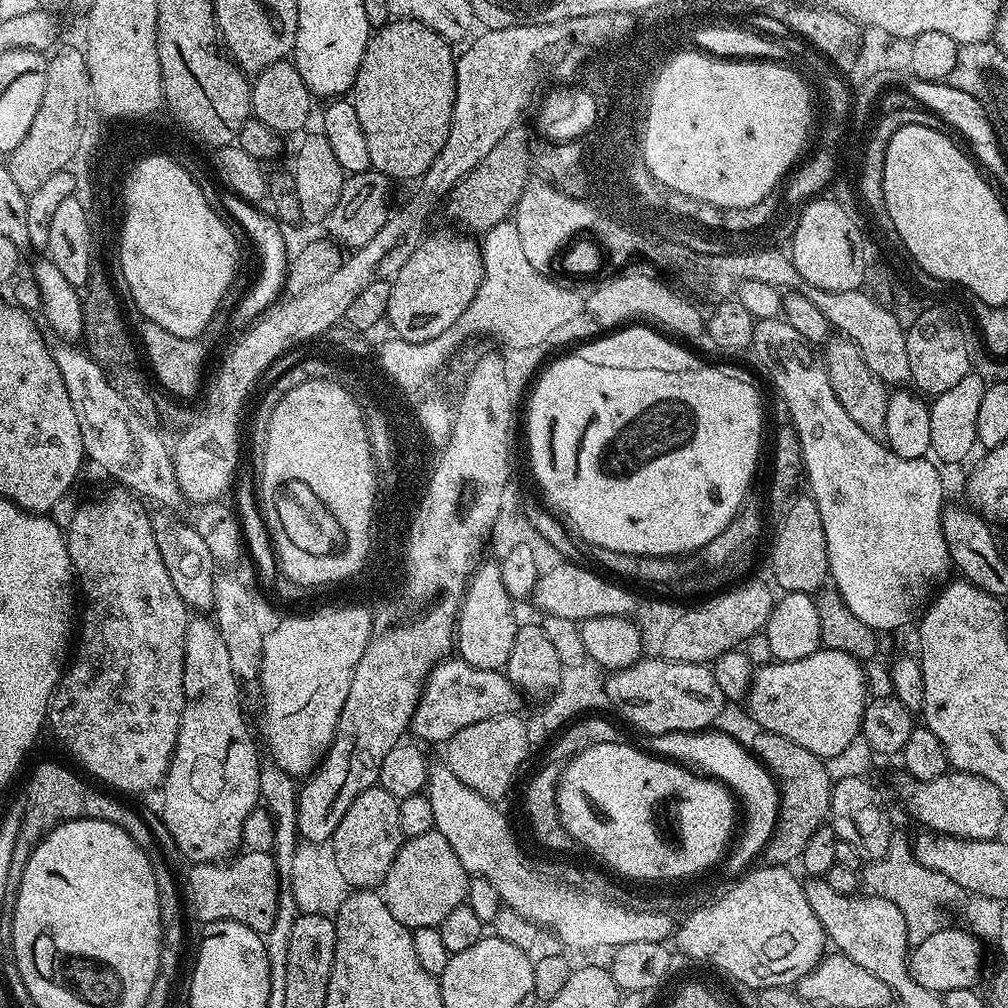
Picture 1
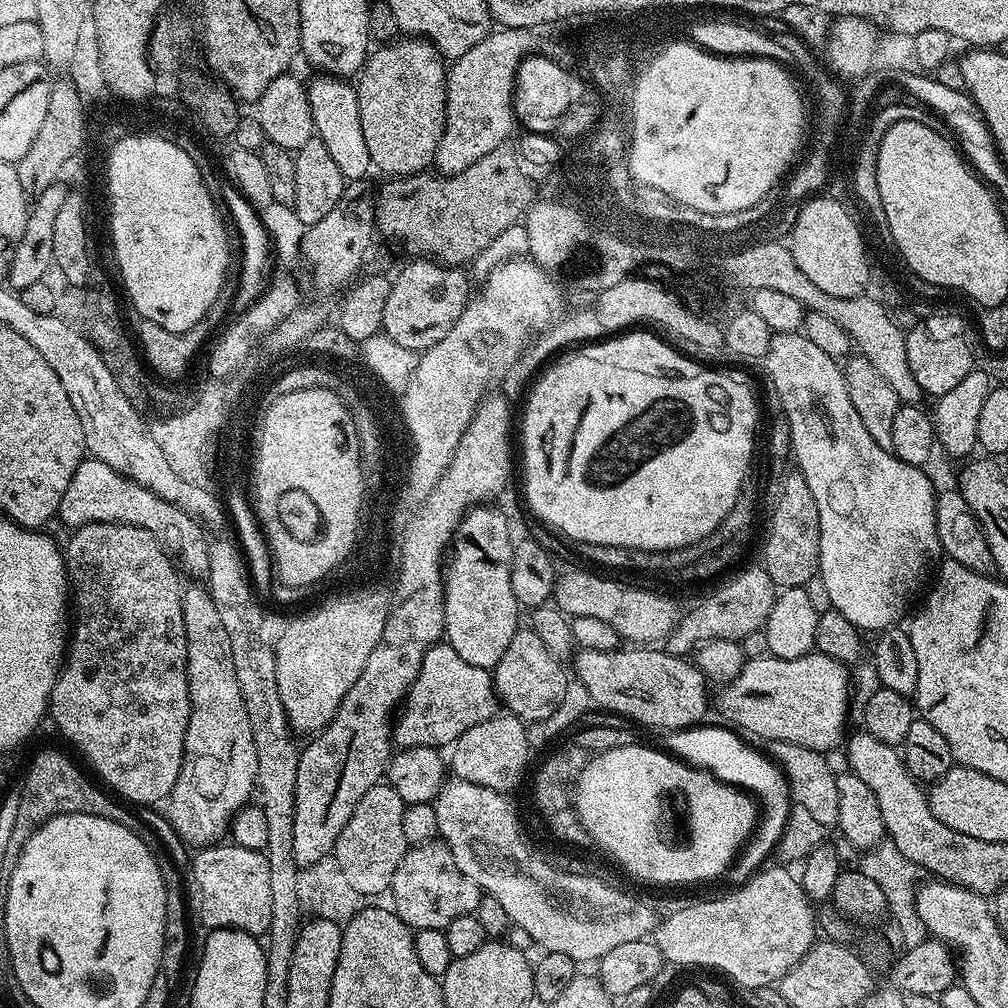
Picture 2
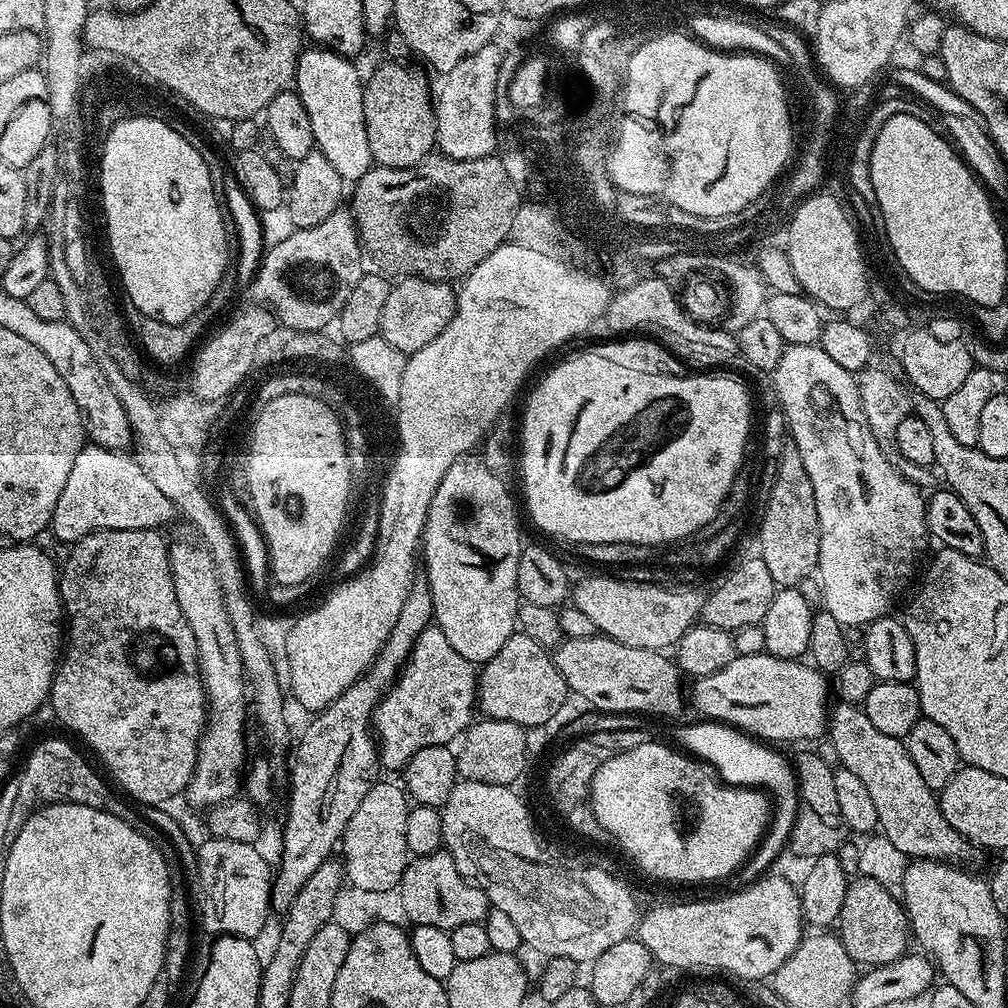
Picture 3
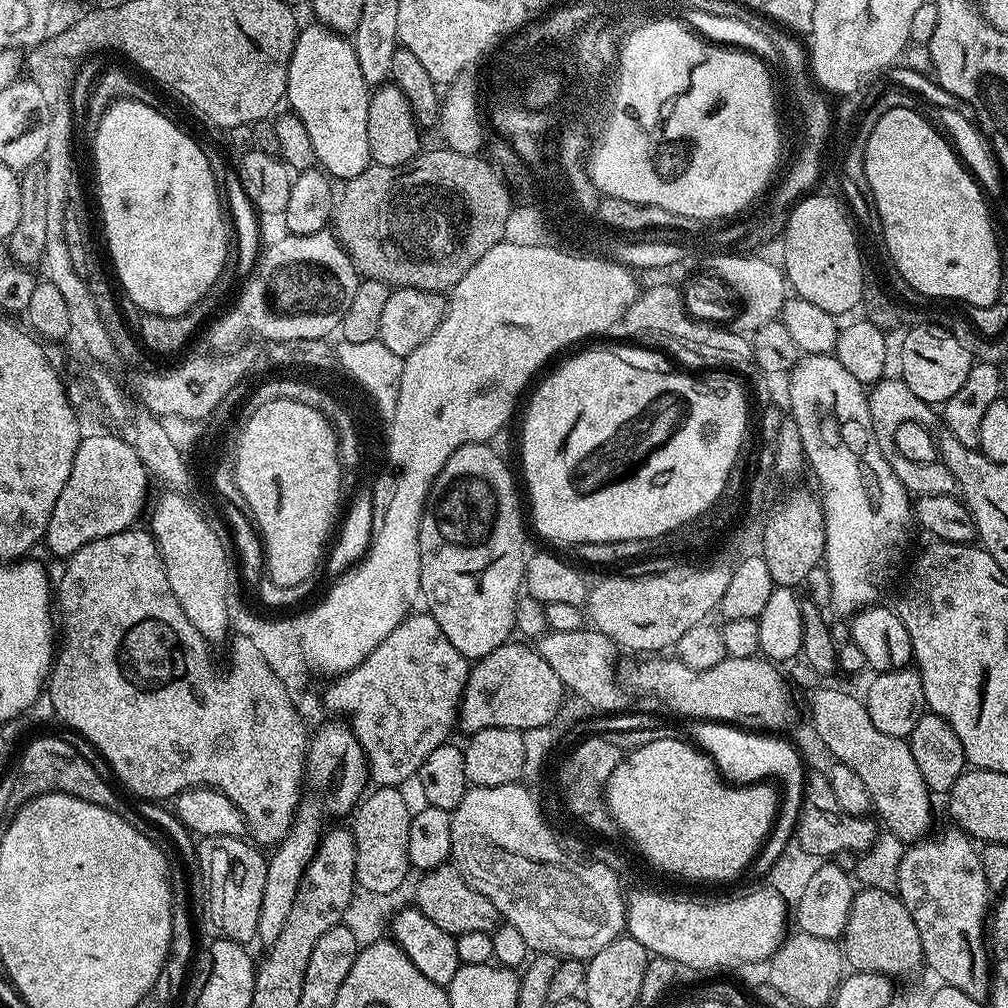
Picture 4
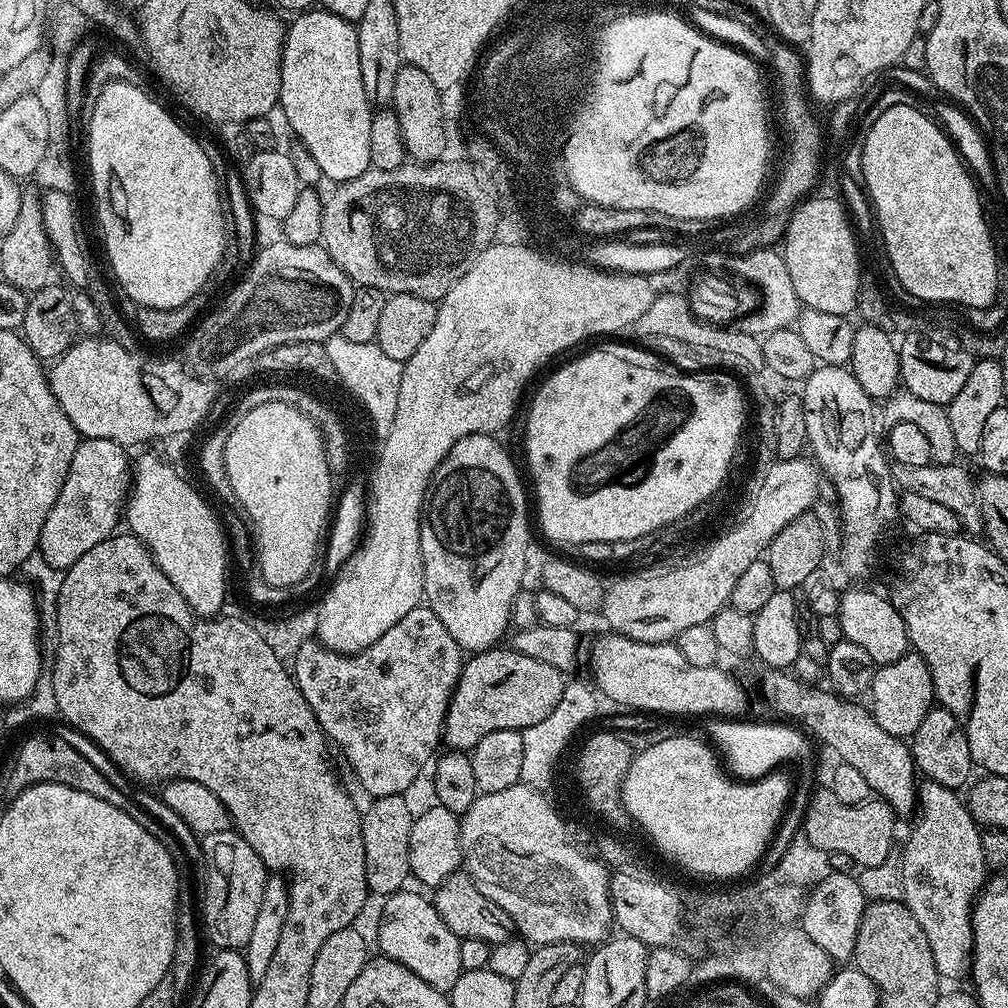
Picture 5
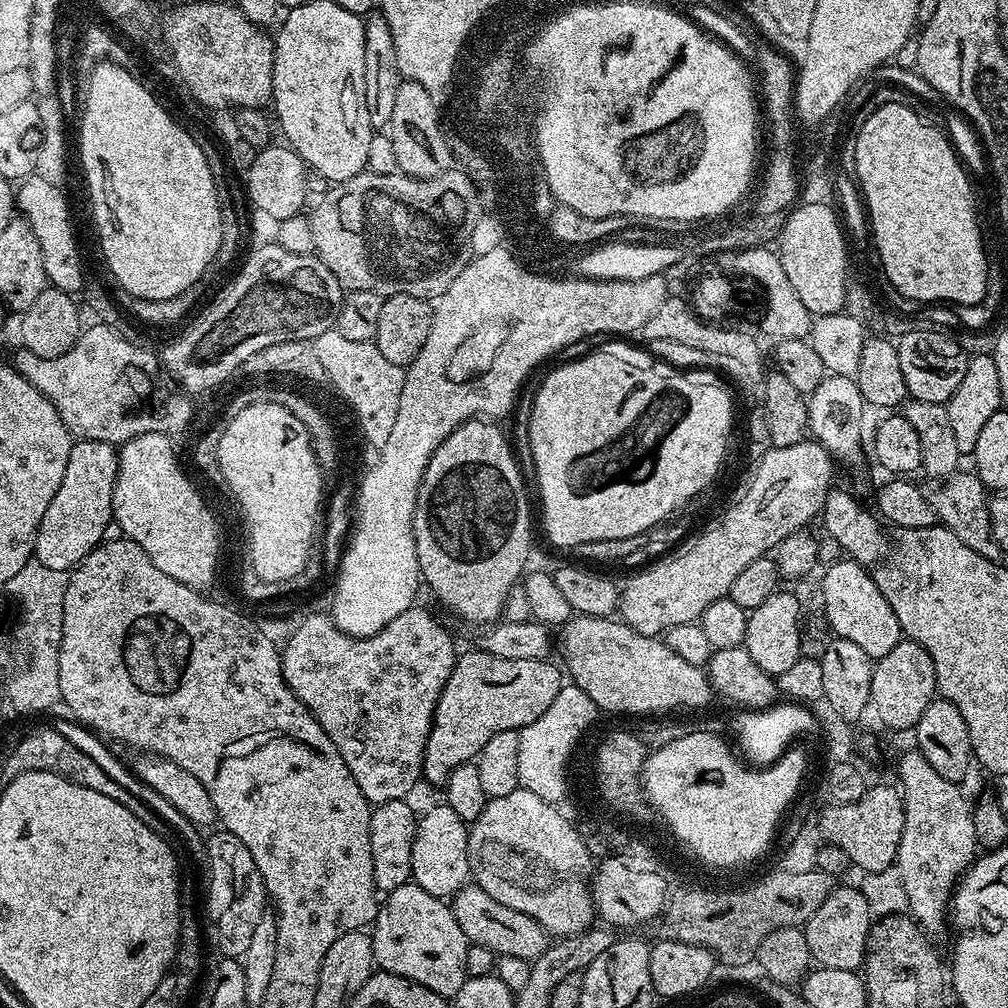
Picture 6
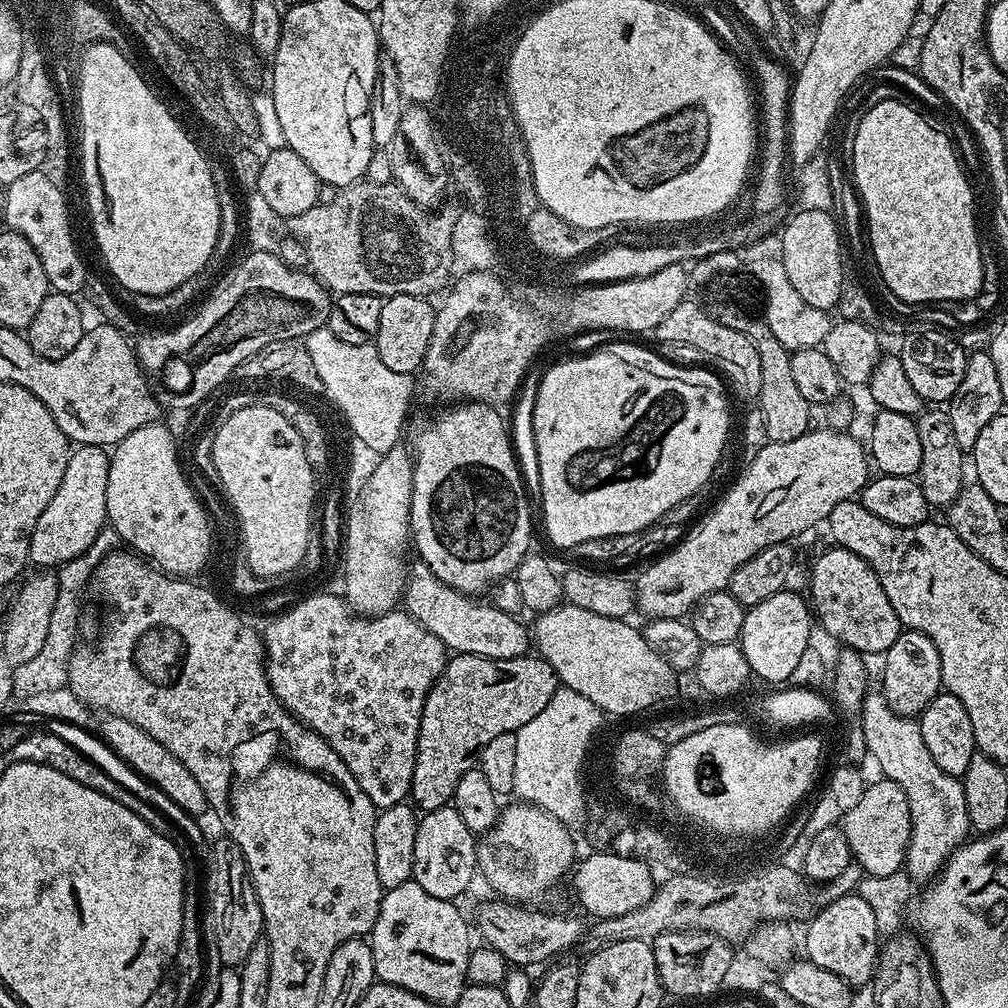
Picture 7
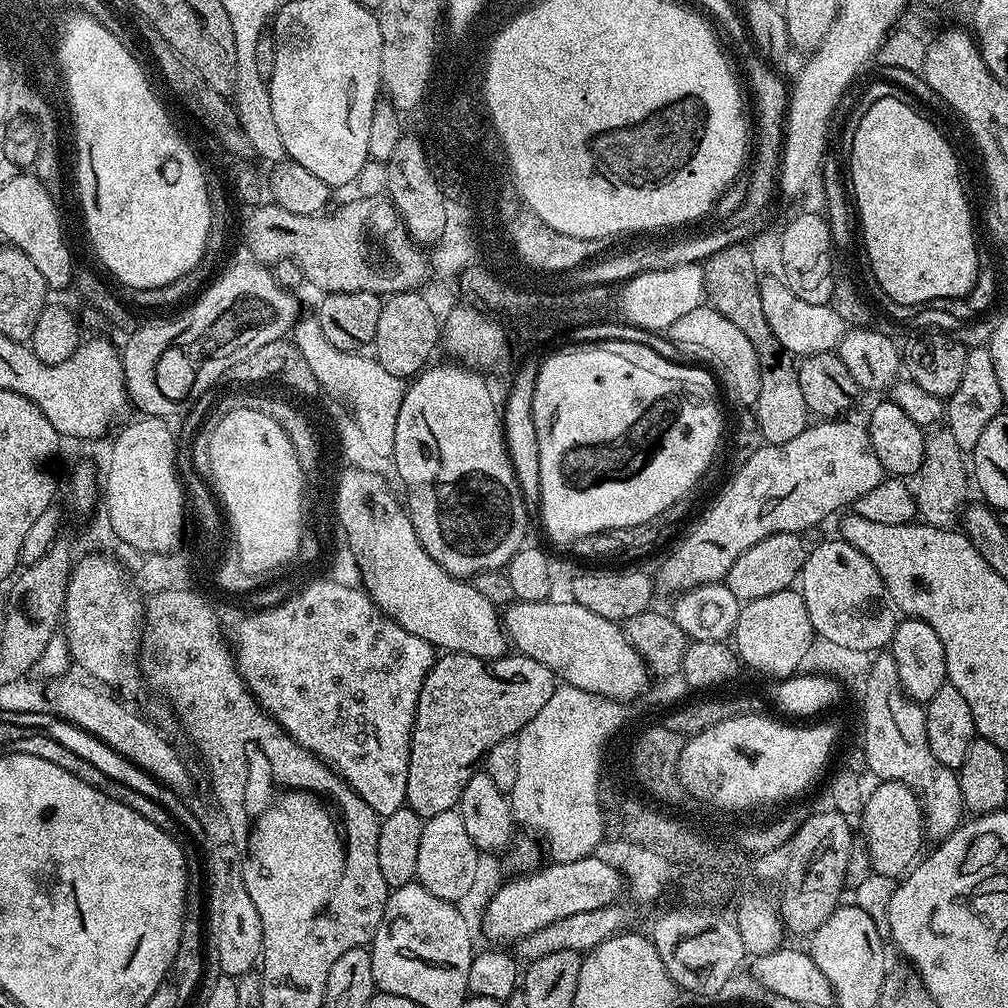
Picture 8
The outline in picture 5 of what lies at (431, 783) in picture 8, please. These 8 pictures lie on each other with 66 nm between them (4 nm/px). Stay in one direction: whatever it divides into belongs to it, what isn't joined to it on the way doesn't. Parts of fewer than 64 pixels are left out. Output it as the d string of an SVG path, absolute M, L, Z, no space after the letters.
M510 646L469 655L463 661L444 719L443 743L457 752L468 752L494 730L523 730L534 726L558 706L565 683L565 673L546 666L546 662L538 662L538 658L526 658L526 654L518 654Z

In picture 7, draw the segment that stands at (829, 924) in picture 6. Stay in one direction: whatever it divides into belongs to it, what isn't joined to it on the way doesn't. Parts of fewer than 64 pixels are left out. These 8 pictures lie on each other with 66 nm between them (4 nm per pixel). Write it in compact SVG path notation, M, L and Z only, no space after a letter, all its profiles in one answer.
M858 894L838 898L838 902L830 902L818 915L807 921L806 928L808 933L802 936L802 948L808 951L805 952L807 959L838 974L838 978L847 984L859 986L871 981L882 940L866 898Z

